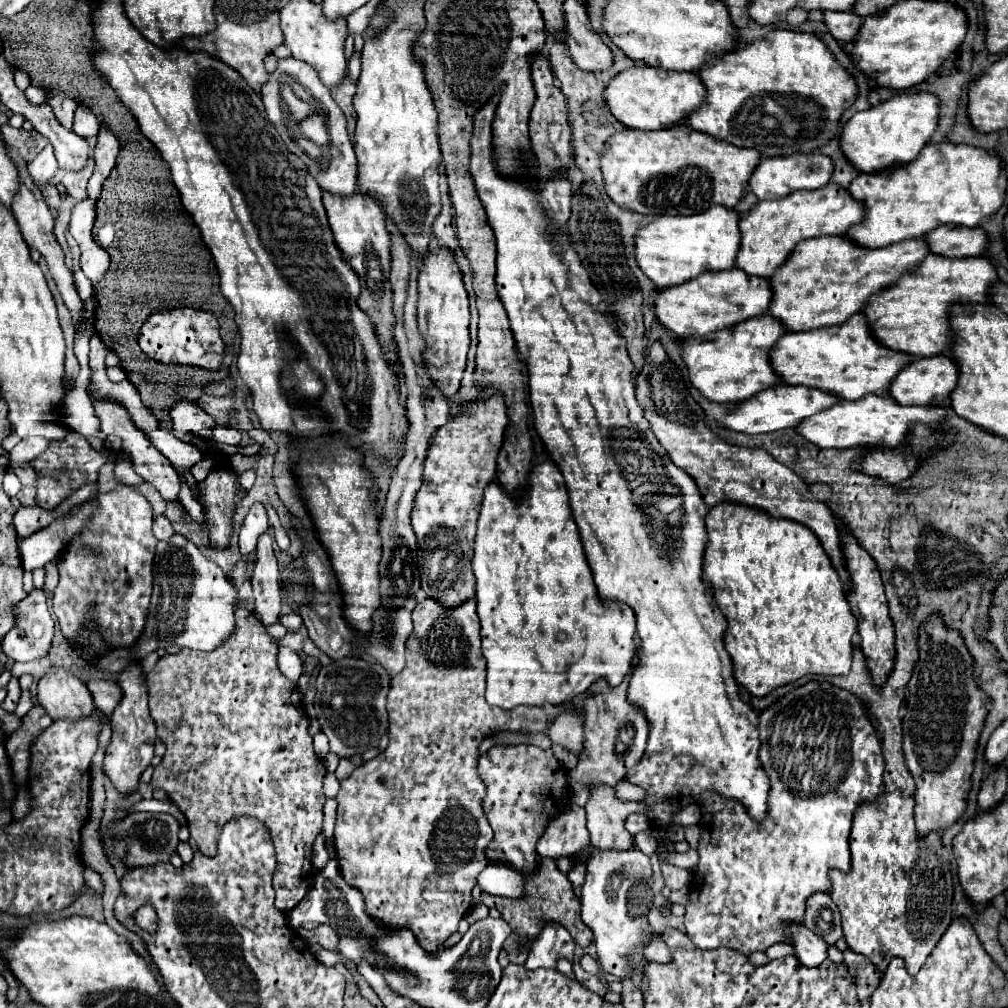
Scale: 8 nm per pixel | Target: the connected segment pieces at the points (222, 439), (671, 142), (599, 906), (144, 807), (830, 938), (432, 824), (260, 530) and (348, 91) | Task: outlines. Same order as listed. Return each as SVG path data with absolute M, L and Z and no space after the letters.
M214 427L212 429L212 435L214 435L214 441L218 443L228 443L228 445L240 445L240 431L238 429L232 429L232 427Z
M676 125L660 131L636 131L626 129L614 133L602 151L602 175L606 181L608 195L618 205L644 215L692 215L702 213L712 205L736 207L736 203L748 193L748 183L762 161L756 149L738 149L726 141L718 141L702 131L690 129L688 125Z
M636 845L624 851L616 849L598 849L592 847L590 859L586 863L586 879L582 885L582 921L594 931L594 943L598 949L598 965L602 971L612 973L614 977L630 977L636 985L640 985L640 977L636 975L636 965L644 965L646 959L640 957L638 951L638 935L632 919L626 909L626 893L634 881L648 879L650 859Z
M154 798L150 800L142 800L129 809L120 810L120 812L128 814L135 812L168 813L171 814L181 826L186 825L186 818L184 814L169 800L161 801Z
M822 893L822 903L816 909L806 909L804 921L802 921L812 933L822 937L828 945L834 945L842 937L842 925L840 925L840 911L832 903L830 893Z
M428 597L416 605L412 621L414 631L406 641L406 667L392 679L388 693L390 743L384 753L340 781L334 849L342 877L348 885L362 891L368 915L392 927L410 929L420 947L432 953L458 931L460 919L472 907L470 891L476 885L476 877L490 863L486 847L494 833L482 811L486 785L478 775L480 745L492 729L542 733L548 729L548 717L542 707L504 711L486 703L486 659L480 649L480 623L474 599L448 609Z
M254 503L240 527L240 537L238 537L238 543L240 543L240 553L242 555L248 555L248 553L254 553L256 551L256 545L258 545L258 539L260 535L268 533L268 517L266 517L266 509L262 503Z
M348 77L346 81L342 81L336 89L332 89L332 99L338 103L338 107L342 109L342 113L346 115L348 121L348 135L354 141L354 127L356 127L356 113L352 107L352 97L356 91L356 83L352 83Z

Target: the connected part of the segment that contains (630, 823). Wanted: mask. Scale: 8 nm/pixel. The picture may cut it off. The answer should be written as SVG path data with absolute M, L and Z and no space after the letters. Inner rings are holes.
M628 815L628 819L626 819L626 829L628 829L632 835L636 835L636 833L640 833L640 831L650 829L650 821L648 821L646 815Z

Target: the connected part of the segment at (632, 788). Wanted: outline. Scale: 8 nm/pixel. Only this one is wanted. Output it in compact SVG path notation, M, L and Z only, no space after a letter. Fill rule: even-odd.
M620 781L616 785L616 795L624 801L642 801L644 797L648 797L648 793L642 789L642 787L636 787L636 785L630 785L628 781Z

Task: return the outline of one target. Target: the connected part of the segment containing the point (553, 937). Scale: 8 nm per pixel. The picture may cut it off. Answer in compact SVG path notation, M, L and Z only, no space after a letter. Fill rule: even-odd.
M544 921L536 939L530 941L530 953L526 959L526 969L554 969L558 959L574 961L576 943L570 933L552 921Z

